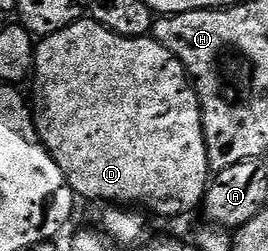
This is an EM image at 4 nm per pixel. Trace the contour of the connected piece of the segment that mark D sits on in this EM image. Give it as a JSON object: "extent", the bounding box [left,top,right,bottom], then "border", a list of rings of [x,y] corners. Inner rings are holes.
{"extent":[31,18,211,216],"border":[[[82,18],[36,45],[32,80],[31,111],[37,134],[78,197],[150,208],[161,216],[202,207],[211,169],[201,125],[201,101],[179,58],[158,40],[120,36],[92,18]]]}

